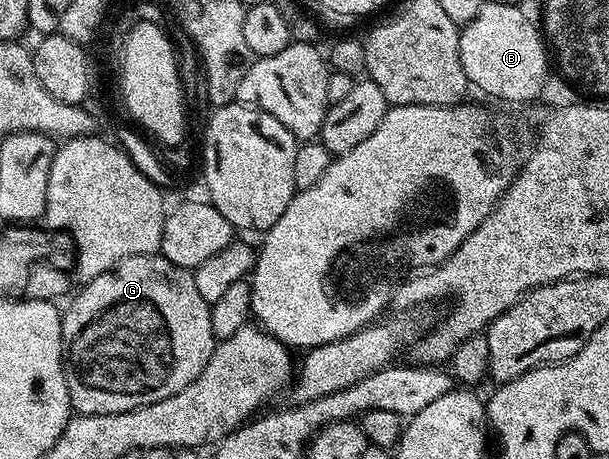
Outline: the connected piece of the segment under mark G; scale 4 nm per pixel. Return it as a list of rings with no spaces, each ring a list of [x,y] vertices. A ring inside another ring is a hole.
[[[161,254],[152,256],[129,256],[124,258],[112,270],[100,274],[96,278],[85,281],[82,289],[74,296],[74,301],[62,312],[62,365],[66,371],[66,385],[70,395],[71,409],[77,415],[88,414],[120,414],[124,410],[136,410],[145,404],[160,402],[191,384],[208,366],[208,358],[212,358],[212,350],[216,343],[212,334],[212,318],[210,317],[210,305],[200,298],[200,290],[196,290],[193,271],[189,268],[181,268]]]

